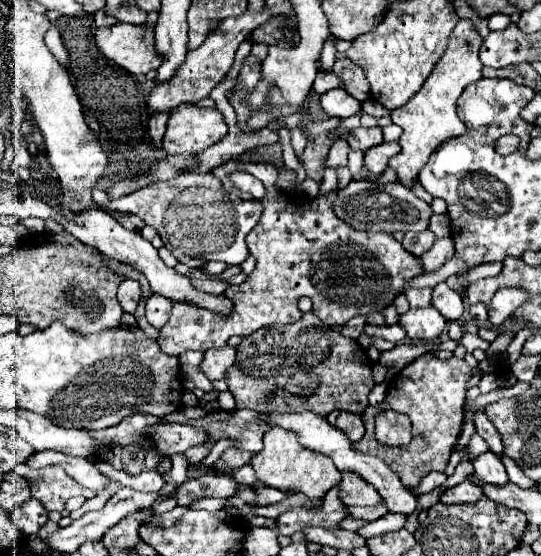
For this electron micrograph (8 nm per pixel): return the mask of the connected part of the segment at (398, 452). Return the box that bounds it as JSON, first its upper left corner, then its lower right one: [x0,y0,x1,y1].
[355,354,471,490]

